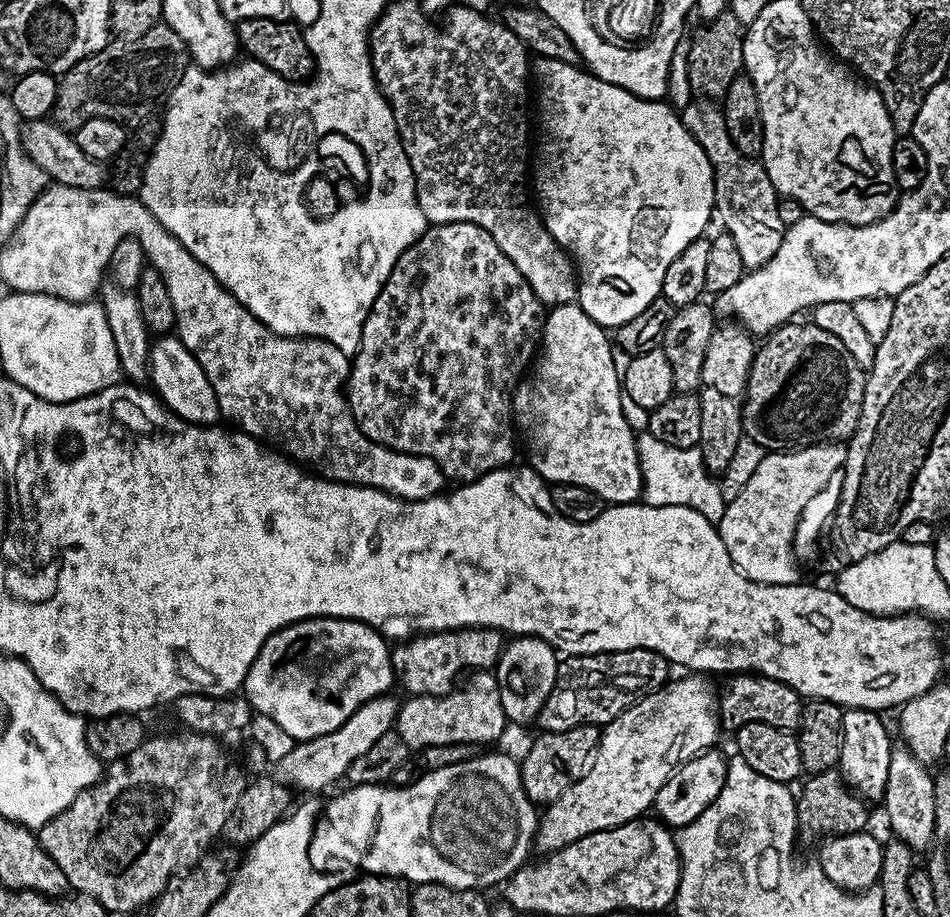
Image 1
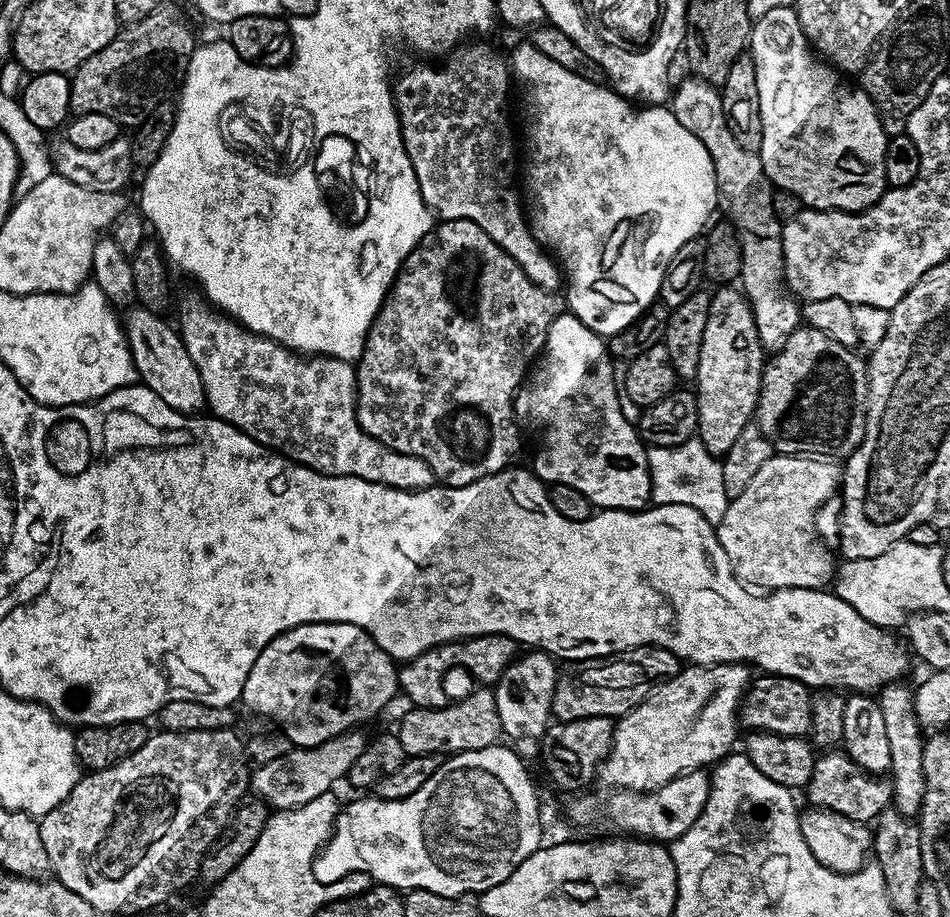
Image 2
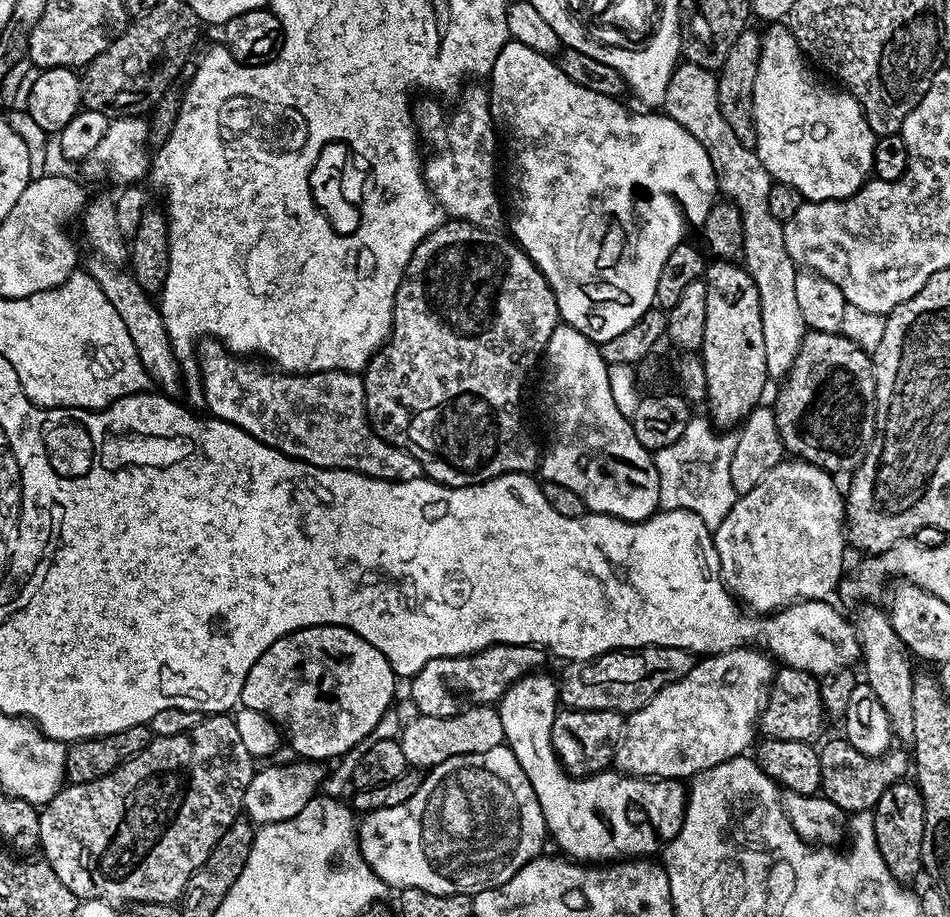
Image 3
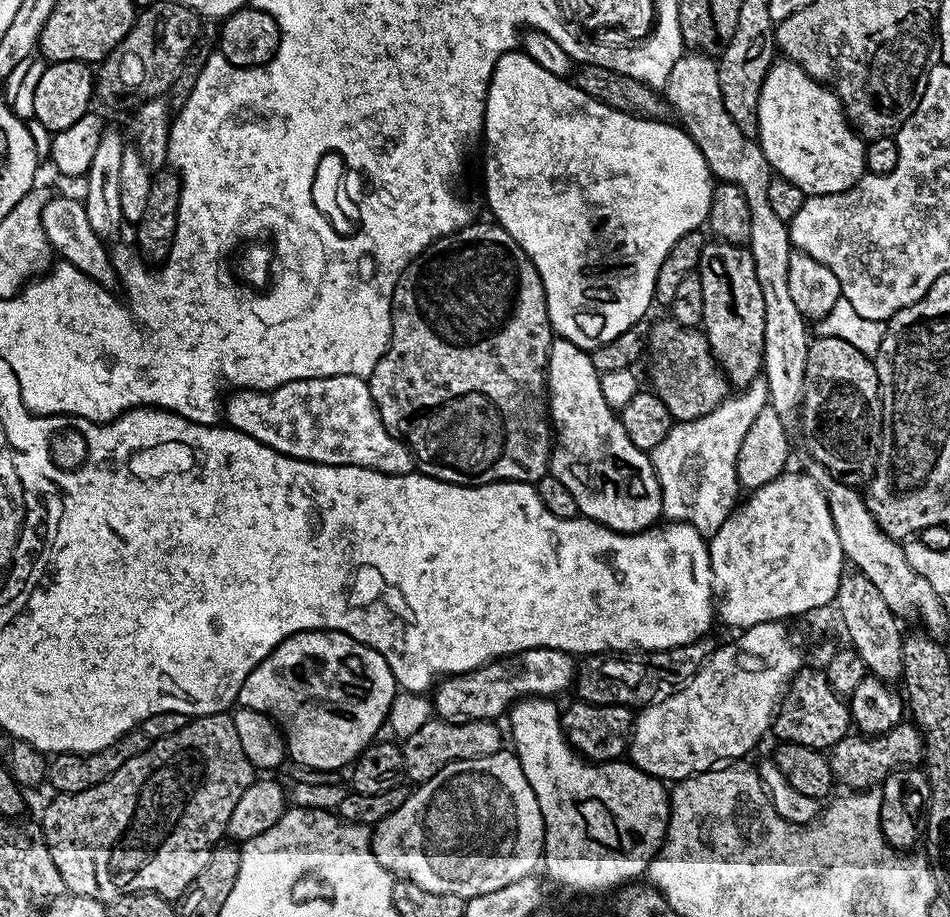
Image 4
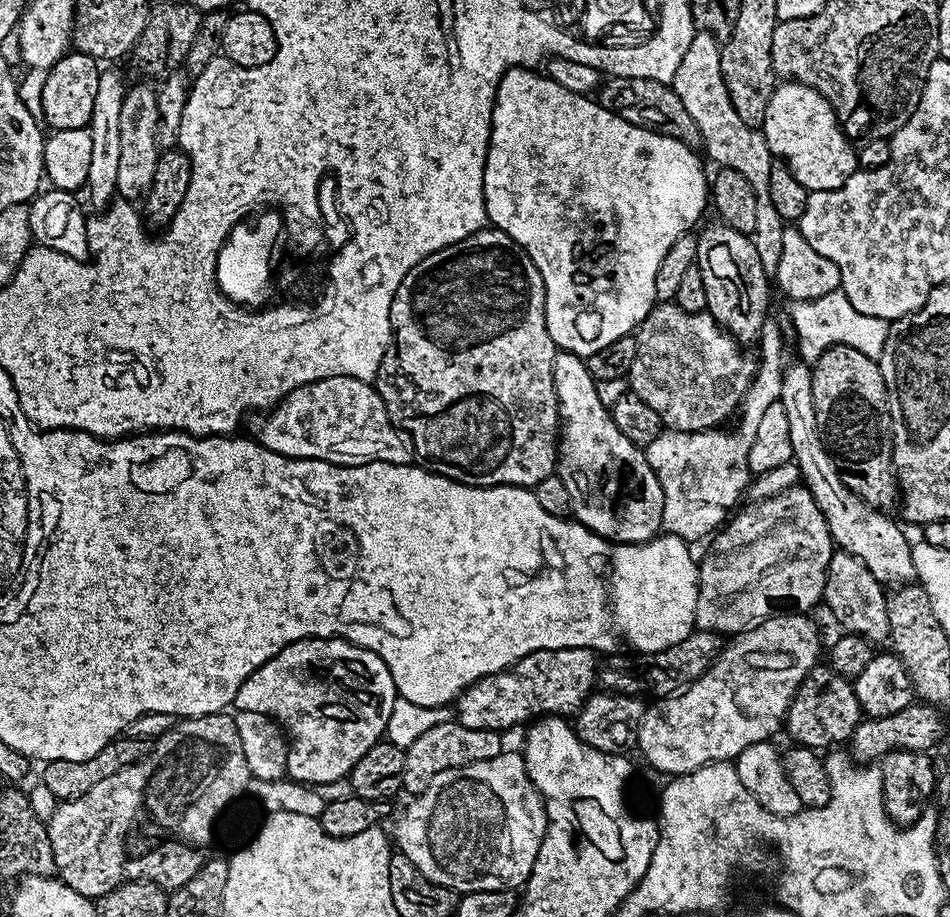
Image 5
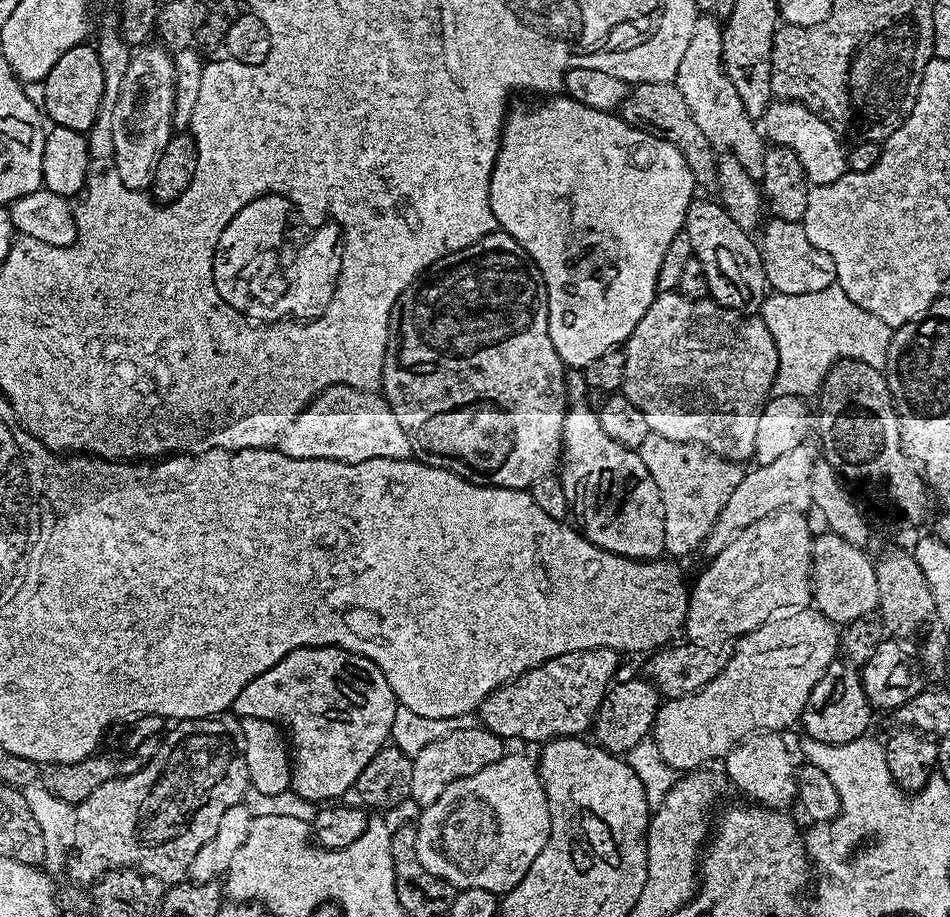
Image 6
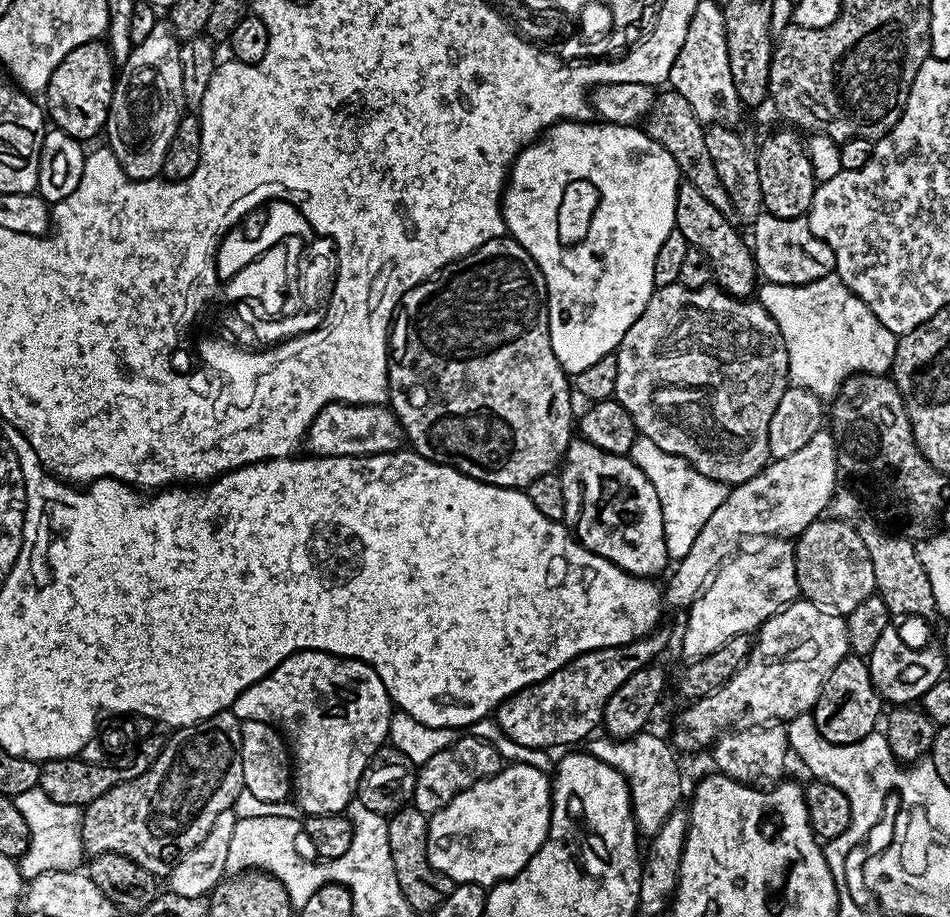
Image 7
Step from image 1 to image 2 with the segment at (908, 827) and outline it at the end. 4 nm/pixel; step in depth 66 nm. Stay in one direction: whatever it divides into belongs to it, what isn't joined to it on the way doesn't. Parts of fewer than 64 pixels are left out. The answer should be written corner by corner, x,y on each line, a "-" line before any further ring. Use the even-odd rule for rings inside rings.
903,683
889,684
879,693
882,719
886,722
886,738
890,742
890,779
892,781
892,804
903,816
915,817
924,798
924,775
922,774
922,750
925,737
920,736
922,725
912,705
913,689
903,688

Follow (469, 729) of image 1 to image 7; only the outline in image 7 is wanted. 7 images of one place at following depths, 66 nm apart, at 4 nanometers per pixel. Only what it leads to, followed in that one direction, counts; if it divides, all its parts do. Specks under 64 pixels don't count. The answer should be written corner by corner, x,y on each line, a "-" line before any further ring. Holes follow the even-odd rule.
471,734
461,735
449,748
438,750
427,762
419,765
411,803
419,812
425,814
442,810
442,806
446,806
446,802
450,802
450,798
454,798
462,790
474,786
474,782
498,774
501,767
500,752
491,742

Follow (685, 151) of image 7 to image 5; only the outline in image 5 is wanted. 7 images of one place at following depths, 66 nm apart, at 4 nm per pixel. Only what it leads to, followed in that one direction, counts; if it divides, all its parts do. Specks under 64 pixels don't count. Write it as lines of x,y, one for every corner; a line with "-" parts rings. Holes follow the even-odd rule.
609,76
599,85
598,102
606,110
618,114
618,118
634,126
642,126
646,130
680,140
689,146
700,144
698,126
694,126
694,118
690,118
686,106
682,106
682,98
674,94
671,84
663,84
650,78

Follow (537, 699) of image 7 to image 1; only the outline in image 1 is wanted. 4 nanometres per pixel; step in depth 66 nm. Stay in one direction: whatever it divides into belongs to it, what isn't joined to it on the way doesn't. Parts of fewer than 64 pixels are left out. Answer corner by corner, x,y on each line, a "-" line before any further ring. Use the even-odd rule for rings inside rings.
451,628
449,632
416,634
391,649
392,670
409,697
444,696
459,672
495,669
505,643
505,633
496,628

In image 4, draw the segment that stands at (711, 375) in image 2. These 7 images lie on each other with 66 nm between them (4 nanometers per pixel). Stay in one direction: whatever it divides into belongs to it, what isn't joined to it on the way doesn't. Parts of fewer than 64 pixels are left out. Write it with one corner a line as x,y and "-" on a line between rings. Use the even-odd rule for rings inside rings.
708,242
705,243
702,250
702,258
700,259
700,266
698,269
700,277
702,278
702,314
704,315
704,323
702,331
708,338
708,345
712,348
712,354
716,357
716,362
720,366
721,372
729,382
733,389
744,388
752,379
761,375
764,367
764,339
766,338
766,302
762,302
762,286
758,286
758,278
754,270
754,258
752,253
748,251
747,247
739,244
726,244
723,242

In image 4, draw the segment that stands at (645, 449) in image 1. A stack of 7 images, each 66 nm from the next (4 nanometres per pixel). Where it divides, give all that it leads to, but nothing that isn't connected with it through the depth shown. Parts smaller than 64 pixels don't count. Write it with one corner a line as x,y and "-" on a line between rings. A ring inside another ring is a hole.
725,398
714,411
702,418
673,423
670,434
666,434
666,438
662,438
662,442
658,442
658,446
650,453
660,483
663,515
668,516
669,521
694,526
694,530
698,530
705,538
711,538
718,526
726,522
726,518
738,503
736,492
741,491
736,477
736,463
738,449
742,447
742,438
746,438
746,430
750,430
750,419
736,420
735,408
736,404
732,398

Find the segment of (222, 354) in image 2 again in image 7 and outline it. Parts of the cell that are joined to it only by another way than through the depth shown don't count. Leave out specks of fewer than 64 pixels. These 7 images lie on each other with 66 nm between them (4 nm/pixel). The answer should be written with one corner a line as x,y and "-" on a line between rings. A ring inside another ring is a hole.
327,404
312,419
306,437
306,448
317,457
373,456
399,452
405,440
406,433
391,407
379,404

